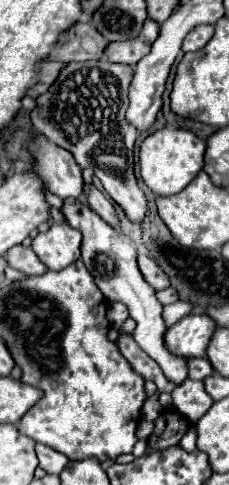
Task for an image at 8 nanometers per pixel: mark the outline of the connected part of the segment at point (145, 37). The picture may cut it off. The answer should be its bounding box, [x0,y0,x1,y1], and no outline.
[106,20,160,64]

